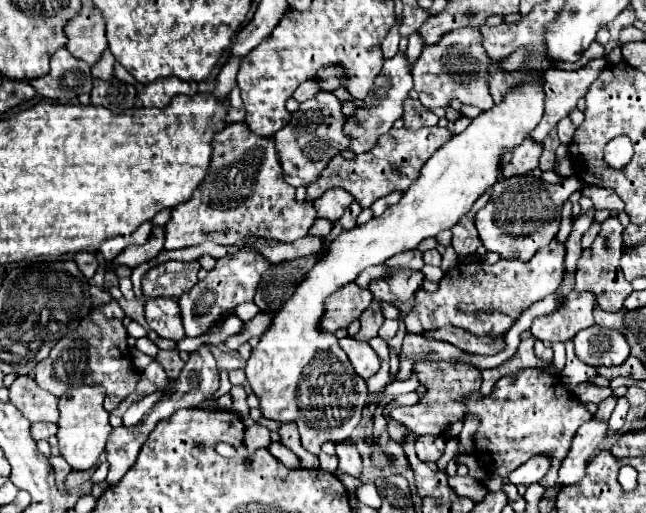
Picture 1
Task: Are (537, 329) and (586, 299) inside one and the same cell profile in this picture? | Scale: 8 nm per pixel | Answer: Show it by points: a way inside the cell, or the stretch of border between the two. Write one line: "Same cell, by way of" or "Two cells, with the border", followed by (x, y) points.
Same cell, by way of (582, 314)

